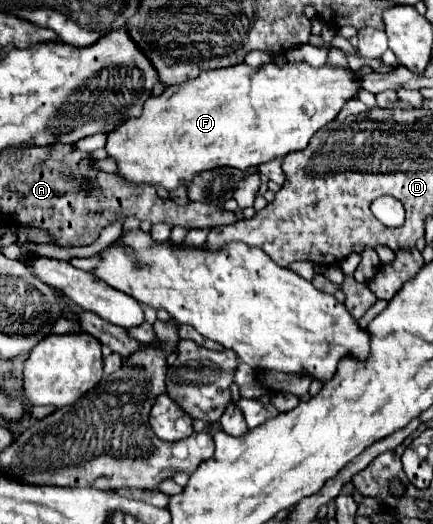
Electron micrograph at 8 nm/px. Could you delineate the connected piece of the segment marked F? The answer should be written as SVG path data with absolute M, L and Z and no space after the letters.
M270 62L262 64L260 68L236 64L220 70L206 70L200 72L200 76L194 80L168 86L160 96L150 96L144 104L142 116L128 118L124 124L106 134L106 152L116 162L116 174L126 182L134 186L162 186L172 192L178 186L188 184L192 176L204 170L222 166L246 170L250 166L282 158L288 152L304 150L310 138L322 126L332 122L344 102L354 98L356 92L356 76L334 66L312 68L304 62L286 62L282 66L276 66Z

